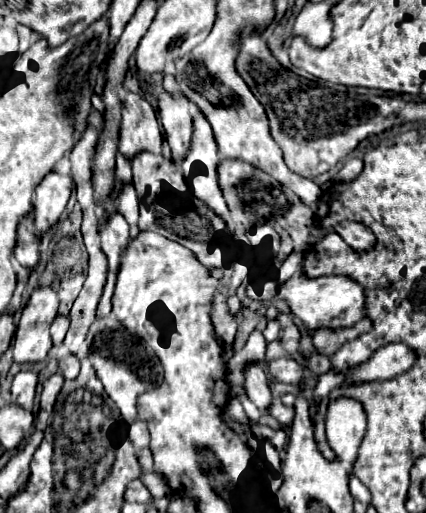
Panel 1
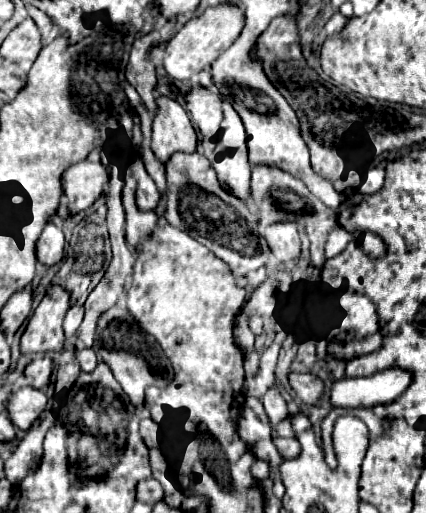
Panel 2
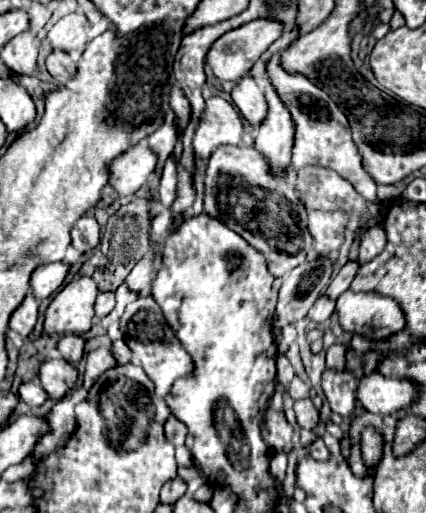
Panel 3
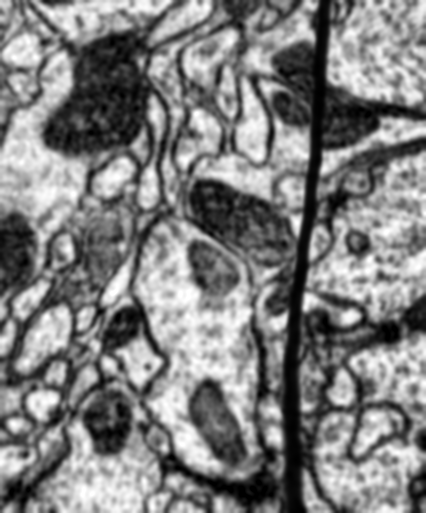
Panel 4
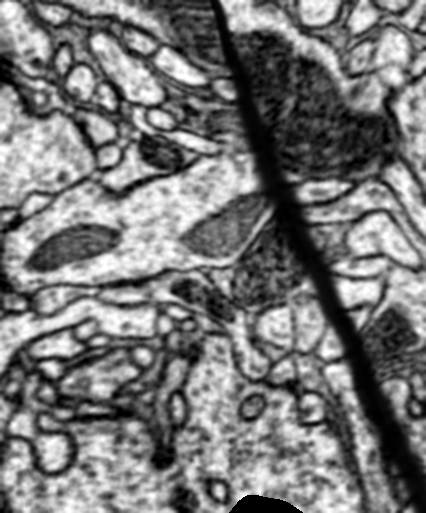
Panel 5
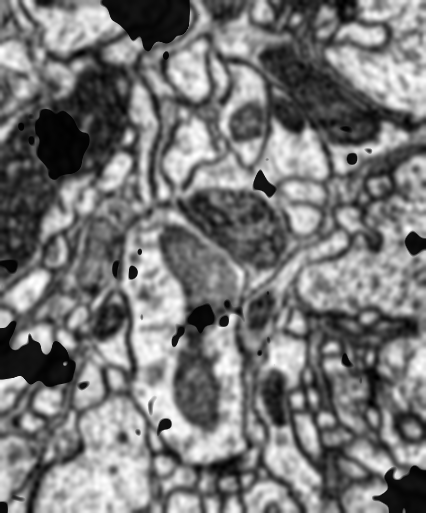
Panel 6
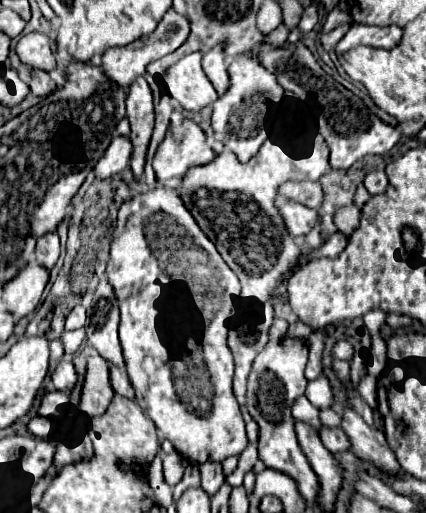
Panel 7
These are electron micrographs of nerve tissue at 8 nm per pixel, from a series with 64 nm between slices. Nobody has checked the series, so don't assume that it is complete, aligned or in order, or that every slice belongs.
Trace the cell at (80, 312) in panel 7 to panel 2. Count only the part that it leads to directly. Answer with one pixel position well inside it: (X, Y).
(75, 316)

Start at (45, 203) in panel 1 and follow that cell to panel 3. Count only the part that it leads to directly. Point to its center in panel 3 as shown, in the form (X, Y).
(127, 175)

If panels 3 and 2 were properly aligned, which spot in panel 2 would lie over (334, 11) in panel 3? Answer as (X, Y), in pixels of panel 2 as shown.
(283, 5)

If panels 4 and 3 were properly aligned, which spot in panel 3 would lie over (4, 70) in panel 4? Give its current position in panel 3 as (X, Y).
(48, 54)

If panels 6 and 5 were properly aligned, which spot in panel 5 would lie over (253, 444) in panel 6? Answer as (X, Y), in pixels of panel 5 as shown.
(29, 301)

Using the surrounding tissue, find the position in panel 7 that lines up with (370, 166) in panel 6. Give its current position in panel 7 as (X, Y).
(364, 163)

